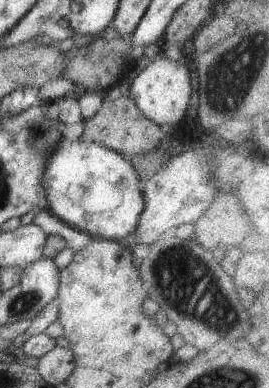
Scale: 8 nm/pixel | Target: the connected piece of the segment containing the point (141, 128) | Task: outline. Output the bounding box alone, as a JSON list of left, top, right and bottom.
[80,91,165,159]

